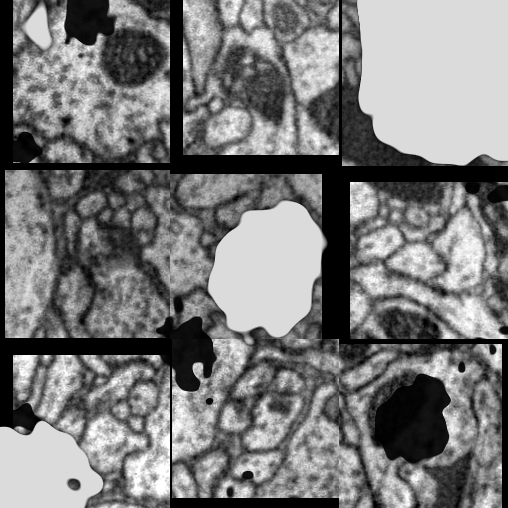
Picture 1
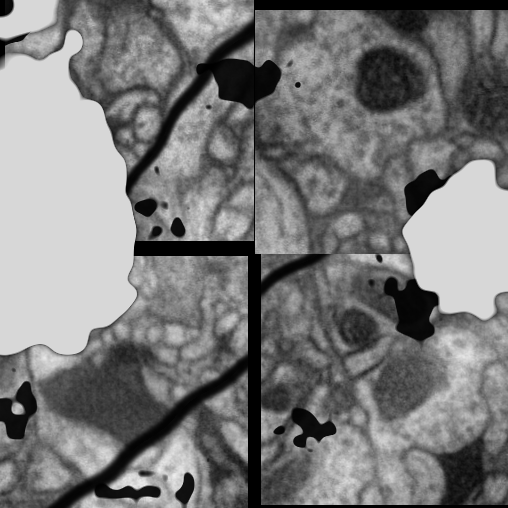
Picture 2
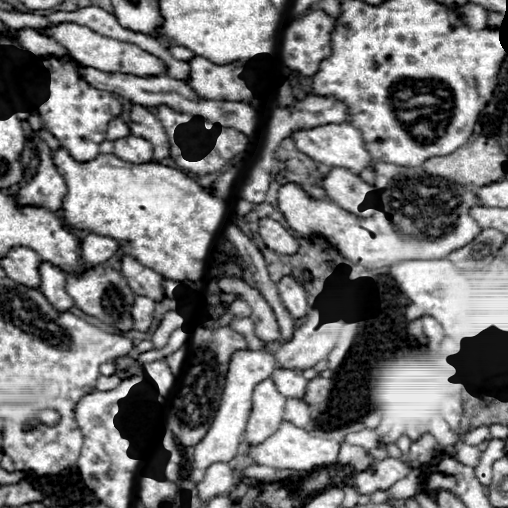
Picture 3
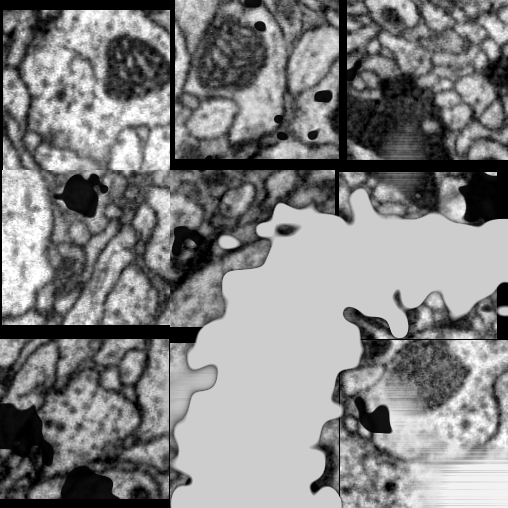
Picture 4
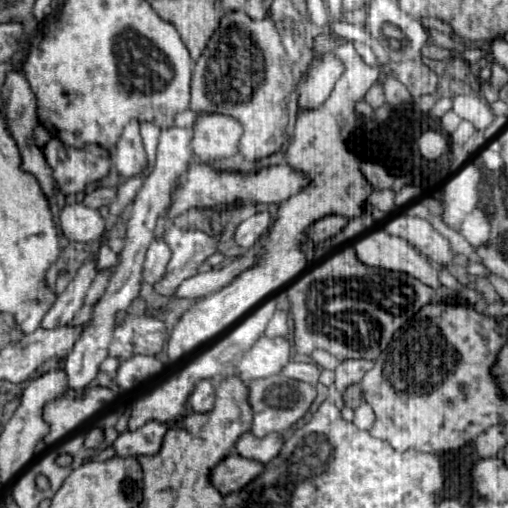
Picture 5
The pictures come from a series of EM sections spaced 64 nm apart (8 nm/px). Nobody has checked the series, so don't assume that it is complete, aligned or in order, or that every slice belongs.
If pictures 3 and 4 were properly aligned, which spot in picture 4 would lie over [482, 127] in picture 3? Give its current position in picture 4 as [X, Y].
[156, 18]

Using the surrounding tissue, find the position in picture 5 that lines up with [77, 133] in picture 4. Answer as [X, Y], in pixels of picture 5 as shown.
[83, 135]

